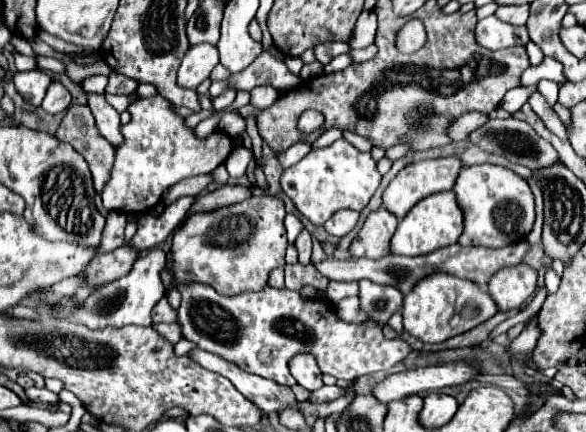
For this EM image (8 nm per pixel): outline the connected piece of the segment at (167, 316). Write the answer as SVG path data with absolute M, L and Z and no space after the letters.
M163 297L153 309L153 323L173 323L173 321L177 321L177 311Z

